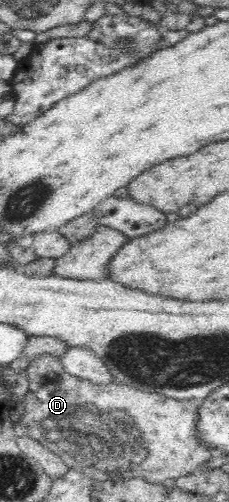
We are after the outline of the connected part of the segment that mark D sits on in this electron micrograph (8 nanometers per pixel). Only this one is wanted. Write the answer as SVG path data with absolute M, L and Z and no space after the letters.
M41 354L25 368L30 391L25 395L17 418L27 425L26 435L33 437L51 452L58 454L69 468L77 469L95 481L114 479L145 479L162 483L202 469L211 460L211 449L197 435L197 407L191 400L179 400L117 384L93 384L71 376L62 367L60 357Z

